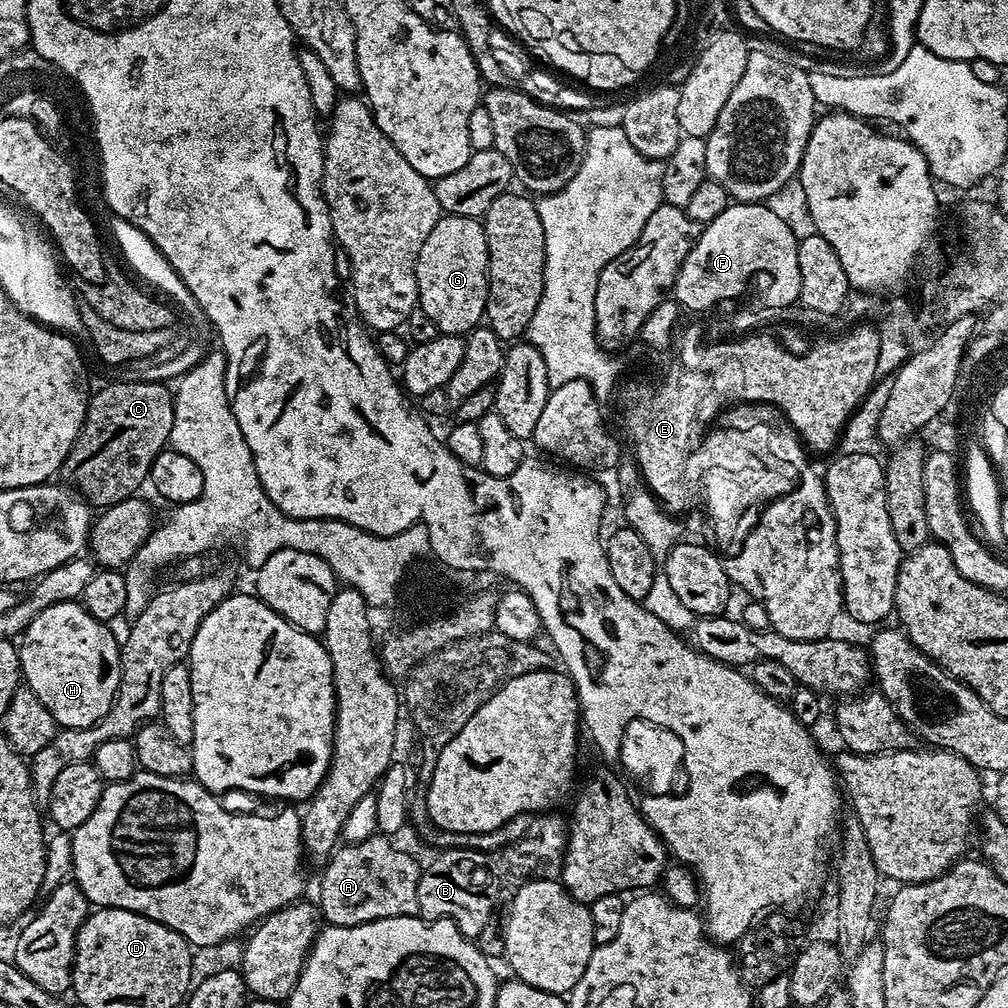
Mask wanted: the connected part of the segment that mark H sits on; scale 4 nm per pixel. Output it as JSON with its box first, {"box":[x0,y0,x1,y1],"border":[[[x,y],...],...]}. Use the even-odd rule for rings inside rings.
{"box":[19,600,121,728],"border":[[[63,600],[54,606],[46,606],[30,622],[30,626],[19,641],[20,670],[23,683],[34,694],[38,694],[38,702],[50,710],[60,728],[89,728],[94,726],[110,710],[120,685],[120,646],[121,641],[111,632],[109,625],[103,620],[94,618],[76,600]]]}

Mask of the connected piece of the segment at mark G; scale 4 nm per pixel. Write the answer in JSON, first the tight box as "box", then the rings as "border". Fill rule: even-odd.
{"box":[416,215,488,336],"border":[[[441,215],[440,221],[430,230],[422,250],[418,250],[416,263],[418,306],[434,322],[437,333],[445,336],[464,336],[484,320],[488,297],[488,247],[483,223],[475,216]]]}

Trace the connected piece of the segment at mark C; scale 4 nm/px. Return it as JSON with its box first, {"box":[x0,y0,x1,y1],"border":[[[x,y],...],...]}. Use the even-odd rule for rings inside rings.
{"box":[62,381,174,510],"border":[[[126,381],[108,384],[97,396],[95,393],[89,399],[84,426],[62,465],[63,483],[100,510],[133,496],[136,487],[148,480],[154,458],[158,458],[158,454],[169,447],[170,430],[174,426],[174,392],[167,387],[169,385],[164,382]]]}

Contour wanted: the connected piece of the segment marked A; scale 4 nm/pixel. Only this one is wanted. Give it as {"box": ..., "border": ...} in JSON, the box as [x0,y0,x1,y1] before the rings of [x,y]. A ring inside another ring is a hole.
{"box":[318,834,422,928],"border":[[[377,834],[375,836],[367,836],[365,840],[360,840],[356,844],[344,844],[337,847],[336,851],[332,853],[330,859],[323,865],[322,871],[324,873],[320,876],[320,900],[318,899],[318,907],[320,909],[321,917],[331,927],[334,928],[349,928],[350,926],[358,926],[359,924],[369,924],[375,920],[382,918],[398,918],[399,916],[420,916],[420,907],[418,906],[418,882],[420,881],[420,874],[422,871],[421,865],[416,865],[416,860],[408,852],[403,852],[396,844],[391,844],[389,837],[384,834]]]}

